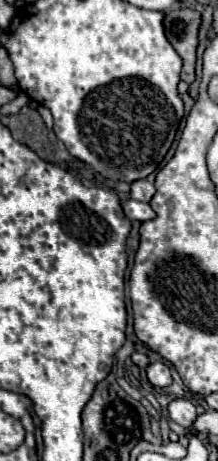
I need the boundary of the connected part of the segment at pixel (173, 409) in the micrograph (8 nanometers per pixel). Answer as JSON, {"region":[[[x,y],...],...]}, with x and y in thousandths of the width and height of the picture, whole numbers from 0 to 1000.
{"region":[[[807,866],[807,870],[789,870],[771,879],[771,900],[817,922],[853,926],[881,944],[927,948],[927,939],[890,939],[890,905],[908,905],[908,896],[899,896],[899,883],[862,866]]]}

